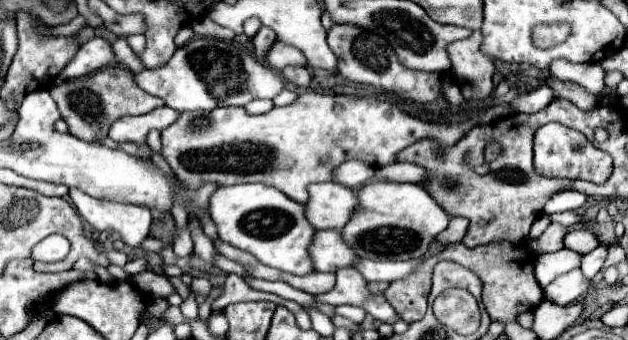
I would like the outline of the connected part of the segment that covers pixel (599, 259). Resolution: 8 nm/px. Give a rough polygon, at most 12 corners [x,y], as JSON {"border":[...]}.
{"border":[[600,243],[582,257],[582,275],[594,279],[604,267],[610,247]]}

